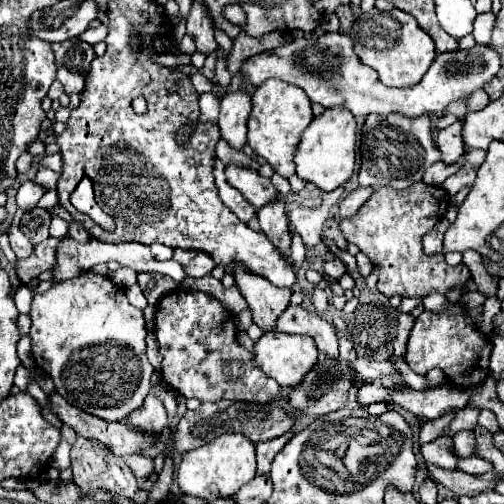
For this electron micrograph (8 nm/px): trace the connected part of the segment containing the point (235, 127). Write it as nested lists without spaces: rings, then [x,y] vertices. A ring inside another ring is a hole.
[[[237,91],[237,93],[227,93],[221,99],[221,111],[219,111],[219,133],[221,137],[237,151],[243,151],[245,143],[247,143],[247,131],[245,131],[245,123],[249,117],[249,93]]]

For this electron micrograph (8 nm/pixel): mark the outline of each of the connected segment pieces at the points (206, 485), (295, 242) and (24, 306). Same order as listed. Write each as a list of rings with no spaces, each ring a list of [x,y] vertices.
[[[225,433],[211,443],[187,451],[179,463],[177,483],[181,493],[203,497],[207,501],[215,501],[221,497],[229,497],[237,493],[245,483],[255,477],[255,445],[245,435]]]
[[[292,230],[292,232],[291,259],[296,265],[301,266],[304,263],[306,249],[300,235],[295,230]]]
[[[21,285],[21,287],[17,289],[15,297],[13,297],[17,311],[19,311],[19,313],[27,313],[27,311],[29,311],[29,307],[31,307],[31,299],[33,299],[33,291],[31,291],[29,287]]]

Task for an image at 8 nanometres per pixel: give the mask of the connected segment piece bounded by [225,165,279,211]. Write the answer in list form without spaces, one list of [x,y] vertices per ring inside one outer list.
[[[229,165],[225,167],[225,175],[229,185],[235,187],[251,203],[255,211],[265,207],[265,203],[273,203],[279,197],[279,193],[271,185],[271,179],[257,175],[257,171],[253,169]]]

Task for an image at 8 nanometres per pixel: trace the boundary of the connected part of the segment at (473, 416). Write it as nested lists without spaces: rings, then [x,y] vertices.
[[[465,407],[465,409],[459,409],[455,413],[455,419],[449,423],[449,427],[445,429],[445,435],[447,437],[455,437],[459,431],[463,429],[469,429],[473,431],[475,425],[477,425],[477,417],[479,417],[479,409],[477,407]]]

